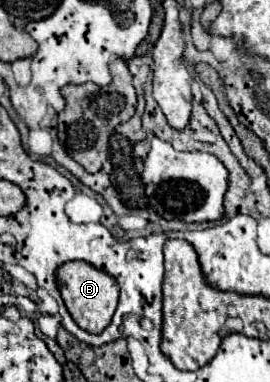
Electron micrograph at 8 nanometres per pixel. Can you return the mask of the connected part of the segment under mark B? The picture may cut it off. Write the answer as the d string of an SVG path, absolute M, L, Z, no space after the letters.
M69 261L59 267L57 285L59 285L61 297L71 313L71 317L75 319L75 323L81 329L97 335L111 323L111 317L113 317L113 313L117 309L117 301L119 301L119 285L115 281L115 277L111 277L103 269L93 267L87 261Z

